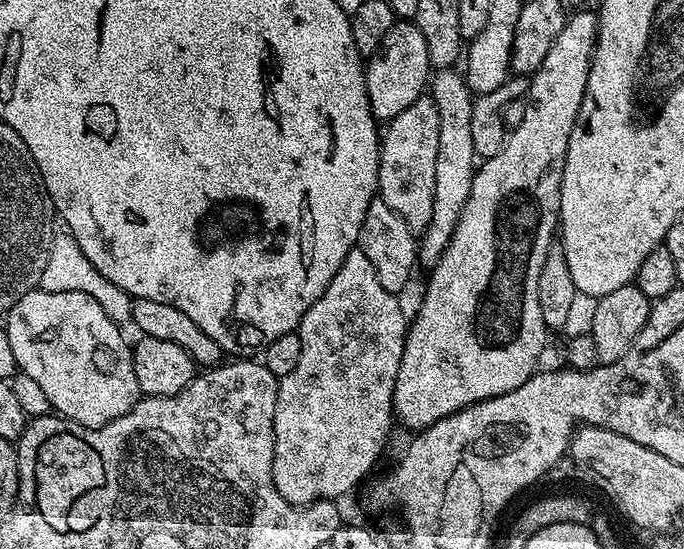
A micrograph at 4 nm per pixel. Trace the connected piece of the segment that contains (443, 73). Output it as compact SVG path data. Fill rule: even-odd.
M440 70L431 77L430 95L434 106L438 106L438 166L434 170L434 214L430 218L430 226L425 228L418 240L418 260L421 265L431 266L439 262L440 255L446 250L454 230L458 226L458 218L466 206L466 198L470 198L474 165L478 157L474 150L474 137L470 134L470 114L474 94L467 86L465 77L456 70Z

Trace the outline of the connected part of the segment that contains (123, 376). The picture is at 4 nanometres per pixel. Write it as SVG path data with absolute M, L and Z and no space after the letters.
M35 291L23 296L6 314L10 350L14 350L16 367L23 375L34 378L46 393L53 409L66 420L87 428L101 428L114 418L129 412L142 393L134 378L134 362L129 341L124 341L121 325L115 324L90 294L77 292Z

